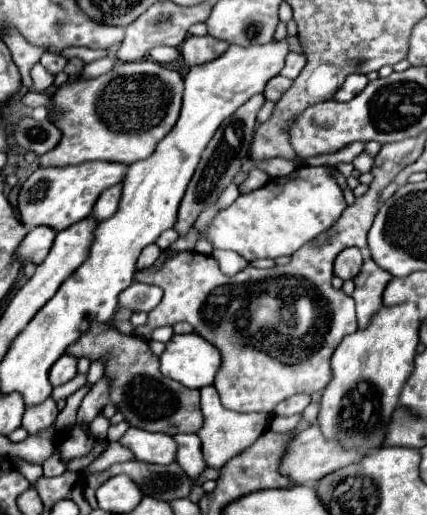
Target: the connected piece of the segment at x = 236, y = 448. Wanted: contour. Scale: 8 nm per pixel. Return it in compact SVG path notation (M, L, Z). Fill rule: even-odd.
M212 385L202 387L200 393L202 393L200 407L202 407L202 413L204 413L204 425L196 435L202 441L202 455L204 455L206 467L220 469L234 455L238 455L240 451L250 447L260 437L260 433L264 433L268 429L274 415L272 413L238 413L238 411L230 411L230 409L222 407L222 403L218 399L218 391Z

